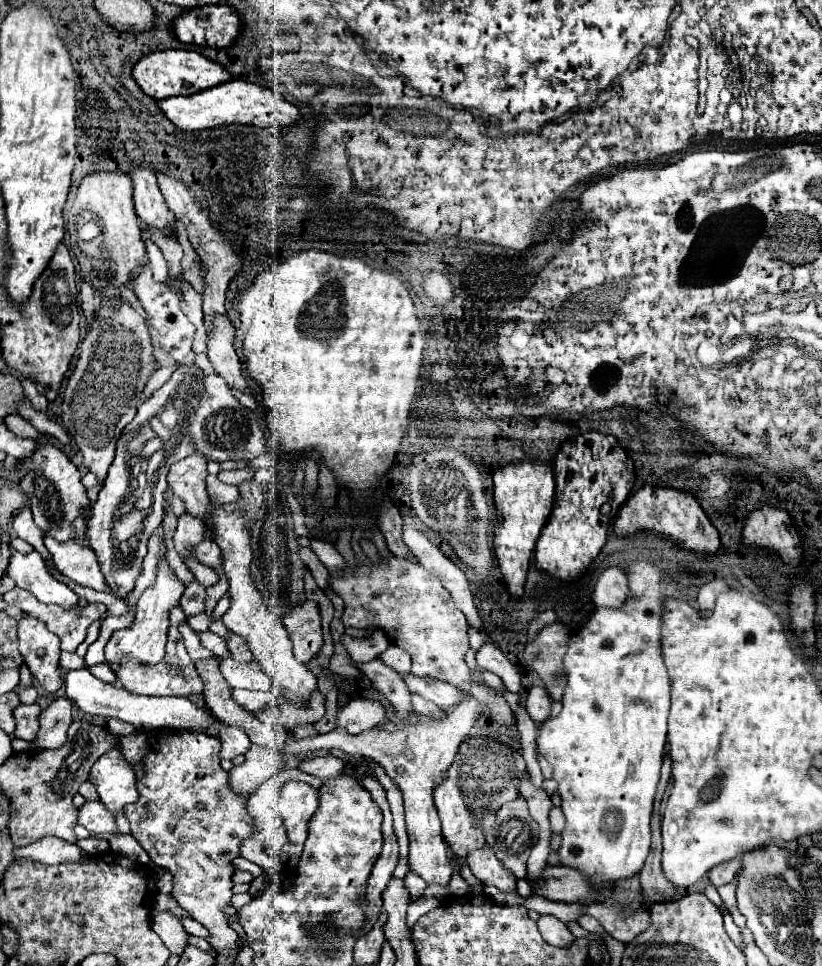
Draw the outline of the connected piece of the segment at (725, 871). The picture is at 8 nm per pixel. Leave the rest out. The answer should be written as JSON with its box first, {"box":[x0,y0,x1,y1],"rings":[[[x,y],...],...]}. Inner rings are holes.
{"box":[708,860,742,888],"rings":[[[732,860],[732,862],[726,862],[722,866],[716,866],[708,872],[710,876],[710,882],[718,888],[722,884],[728,884],[730,880],[734,880],[738,876],[738,872],[742,870],[742,862],[740,860]]]}

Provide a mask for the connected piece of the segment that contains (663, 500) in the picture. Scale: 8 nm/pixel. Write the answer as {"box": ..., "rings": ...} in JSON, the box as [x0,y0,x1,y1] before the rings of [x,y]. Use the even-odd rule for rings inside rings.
{"box":[614,484,720,552],"rings":[[[644,484],[640,490],[636,490],[618,510],[614,532],[616,534],[632,534],[636,530],[656,530],[666,536],[672,536],[674,540],[682,542],[686,548],[696,552],[716,552],[720,546],[718,530],[712,526],[708,516],[704,514],[700,502],[692,492],[686,490],[674,490],[674,488],[660,488],[652,484]]]}

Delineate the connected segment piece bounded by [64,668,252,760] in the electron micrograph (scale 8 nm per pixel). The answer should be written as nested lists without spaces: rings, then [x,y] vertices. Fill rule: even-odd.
[[[78,668],[78,670],[68,670],[66,672],[64,692],[66,692],[66,698],[72,700],[82,712],[92,714],[92,716],[100,716],[100,718],[116,716],[116,718],[120,718],[124,722],[134,724],[138,730],[178,728],[178,730],[202,730],[206,734],[212,734],[212,736],[216,736],[216,738],[222,740],[222,752],[220,752],[220,756],[226,758],[226,760],[232,760],[238,754],[246,754],[248,748],[250,748],[250,744],[252,744],[250,736],[246,734],[246,730],[224,722],[222,718],[214,716],[210,710],[202,710],[202,706],[198,706],[190,698],[140,696],[140,694],[124,690],[122,686],[118,688],[114,684],[102,682],[100,678],[92,676],[86,668]]]

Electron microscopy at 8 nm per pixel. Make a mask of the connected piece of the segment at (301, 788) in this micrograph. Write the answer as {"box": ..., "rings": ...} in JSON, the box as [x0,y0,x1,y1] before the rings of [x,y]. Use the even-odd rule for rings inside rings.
{"box":[280,780,318,844],"rings":[[[290,780],[280,792],[280,804],[288,840],[304,844],[308,838],[308,822],[318,808],[318,790],[306,782]]]}

